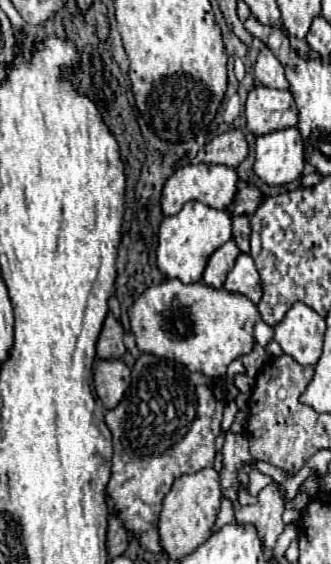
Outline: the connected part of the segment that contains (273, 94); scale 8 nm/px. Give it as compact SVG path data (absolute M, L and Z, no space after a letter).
M256 85L246 99L246 125L258 137L296 127L298 109L290 91Z

